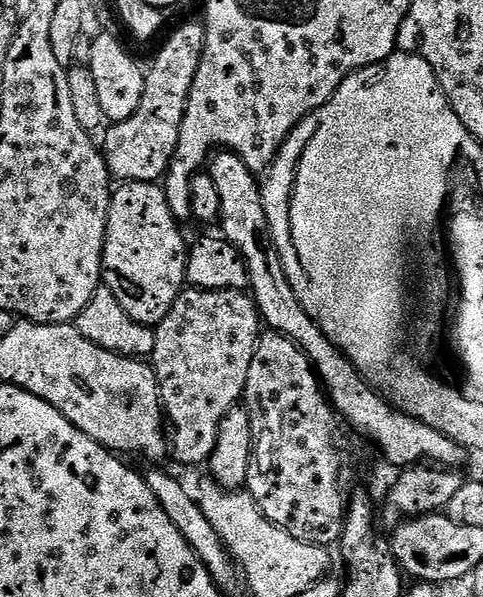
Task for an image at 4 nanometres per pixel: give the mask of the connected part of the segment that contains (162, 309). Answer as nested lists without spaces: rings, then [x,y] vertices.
[[[121,182],[113,190],[102,257],[102,283],[118,297],[118,305],[134,321],[155,325],[170,313],[174,301],[185,290],[188,277],[188,248],[180,232],[163,186],[156,183]]]

